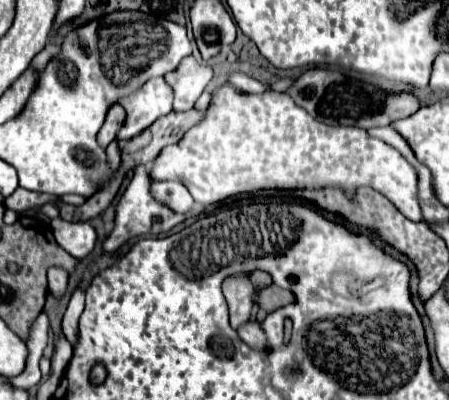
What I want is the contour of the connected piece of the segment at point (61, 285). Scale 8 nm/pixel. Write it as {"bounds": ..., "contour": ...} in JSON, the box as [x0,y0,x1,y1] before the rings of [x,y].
{"bounds":[48,267,68,299],"contour":[[[58,267],[48,269],[48,283],[50,283],[50,293],[60,293],[60,299],[64,297],[68,289],[68,273]]]}

